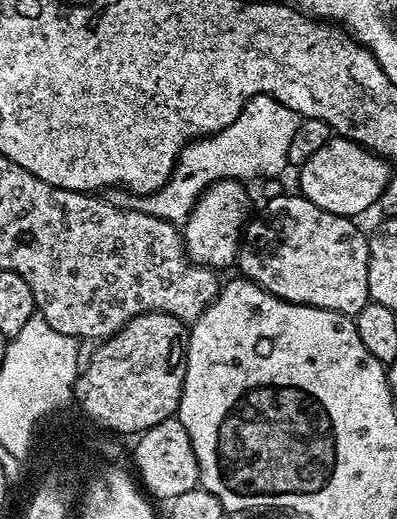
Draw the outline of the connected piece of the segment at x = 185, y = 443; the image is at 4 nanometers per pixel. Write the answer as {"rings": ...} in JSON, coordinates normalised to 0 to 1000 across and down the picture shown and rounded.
{"rings":[[[451,803],[385,817],[385,825],[363,829],[338,852],[335,906],[373,954],[393,952],[401,960],[428,963],[501,936],[501,896],[486,871],[486,848],[476,848],[476,832],[466,832],[466,817],[456,817]]]}

